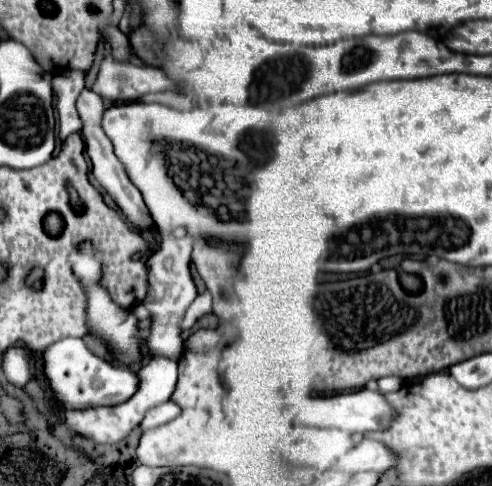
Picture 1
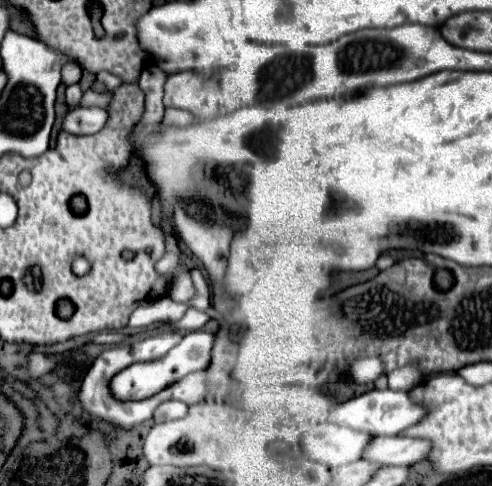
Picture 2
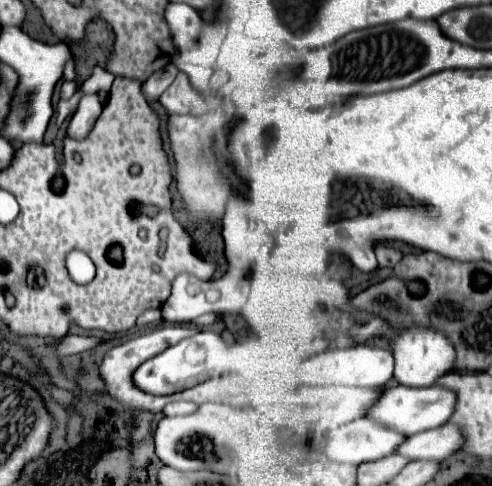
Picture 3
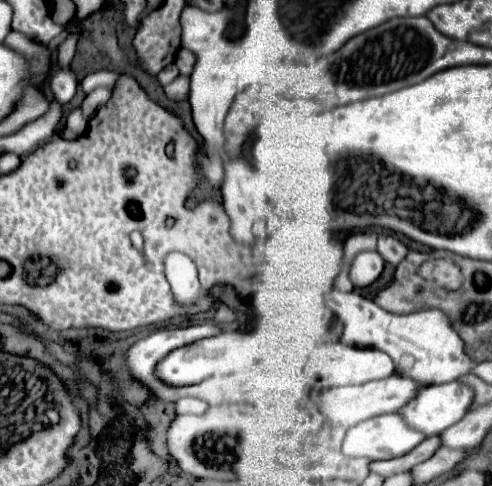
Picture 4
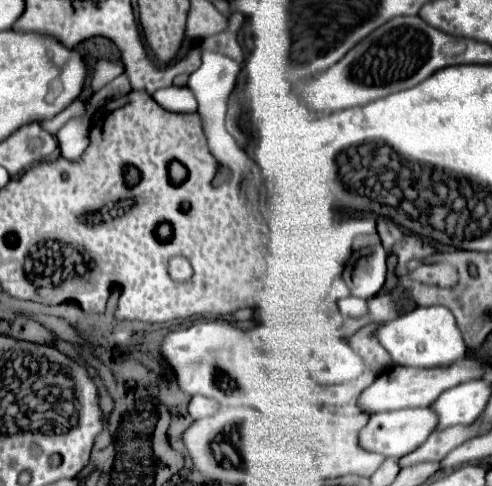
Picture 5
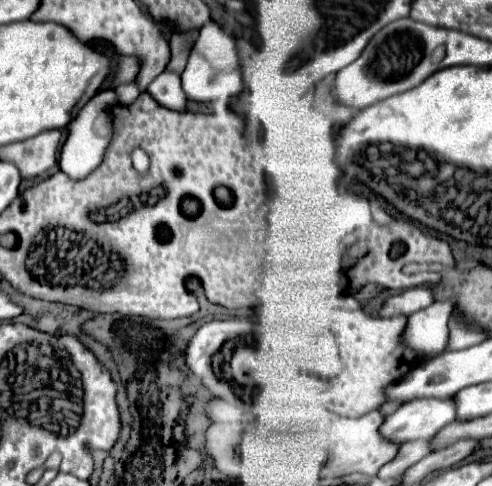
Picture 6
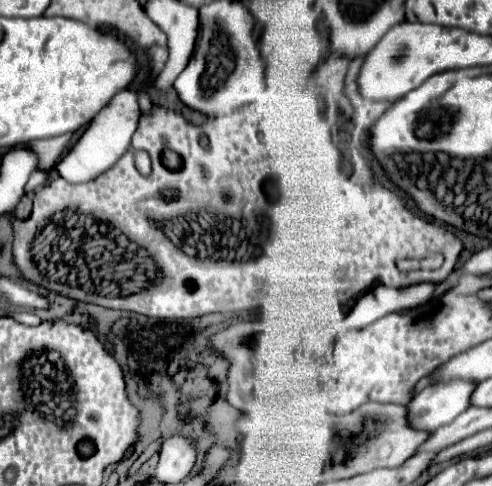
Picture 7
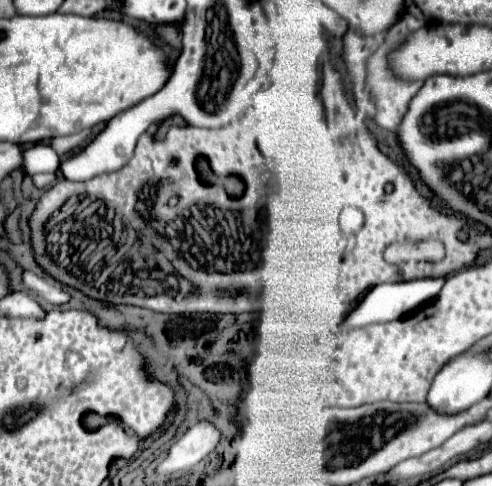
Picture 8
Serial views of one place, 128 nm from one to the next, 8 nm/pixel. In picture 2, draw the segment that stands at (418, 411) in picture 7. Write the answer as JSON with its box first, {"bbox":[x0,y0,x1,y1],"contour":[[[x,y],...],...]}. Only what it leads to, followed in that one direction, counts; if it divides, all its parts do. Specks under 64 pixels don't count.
{"bbox":[300,424,372,468],"contour":[[[320,424],[302,434],[300,442],[308,458],[324,458],[316,462],[336,468],[360,460],[364,448],[372,442],[372,434],[338,424]]]}

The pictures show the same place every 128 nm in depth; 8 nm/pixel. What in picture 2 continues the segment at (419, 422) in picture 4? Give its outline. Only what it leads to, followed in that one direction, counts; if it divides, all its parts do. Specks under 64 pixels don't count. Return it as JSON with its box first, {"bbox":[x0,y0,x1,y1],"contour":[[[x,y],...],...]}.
{"bbox":[328,390,428,436],"contour":[[[370,390],[358,398],[352,398],[340,406],[336,406],[336,412],[328,416],[330,422],[344,424],[350,428],[360,428],[362,432],[372,432],[372,436],[396,436],[404,432],[406,428],[418,424],[428,414],[428,408],[414,402],[408,392],[396,392],[396,390]]]}

